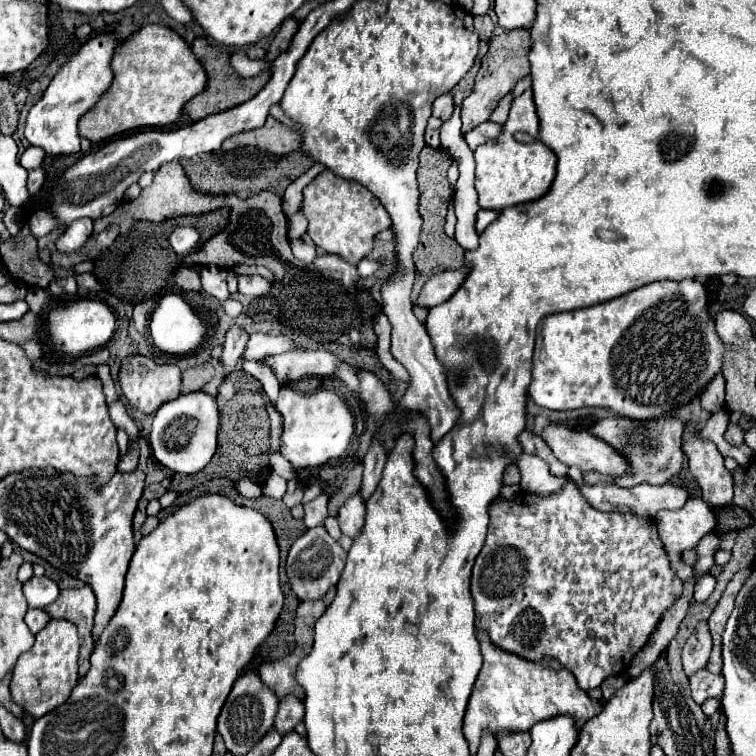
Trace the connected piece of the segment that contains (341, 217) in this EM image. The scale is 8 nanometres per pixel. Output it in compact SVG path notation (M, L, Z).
M324 169L304 187L302 213L308 219L308 235L312 241L328 253L340 255L350 263L358 263L372 251L374 235L390 229L392 219L386 207L360 183L336 177L330 169Z

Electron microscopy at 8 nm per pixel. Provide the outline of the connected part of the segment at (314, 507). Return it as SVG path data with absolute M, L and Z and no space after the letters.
M320 493L316 499L312 499L304 505L304 523L306 523L306 527L316 527L328 517L326 505L328 505L328 495L326 493Z

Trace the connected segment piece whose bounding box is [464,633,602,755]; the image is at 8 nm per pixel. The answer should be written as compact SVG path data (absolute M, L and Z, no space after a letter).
M478 633L478 639L482 645L484 665L478 673L464 715L464 737L468 739L472 755L476 755L484 731L490 731L494 737L498 737L502 731L526 733L532 729L532 725L558 715L570 715L580 729L592 715L602 711L602 703L588 697L588 693L578 687L574 675L558 663L528 663L526 659L508 655L506 651L502 653L500 649L492 647L484 633Z

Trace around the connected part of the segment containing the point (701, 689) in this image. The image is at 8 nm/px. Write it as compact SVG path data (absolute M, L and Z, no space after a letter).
M700 669L694 675L690 675L690 689L692 689L692 699L702 705L710 697L720 697L724 689L724 677L714 675L708 669Z

